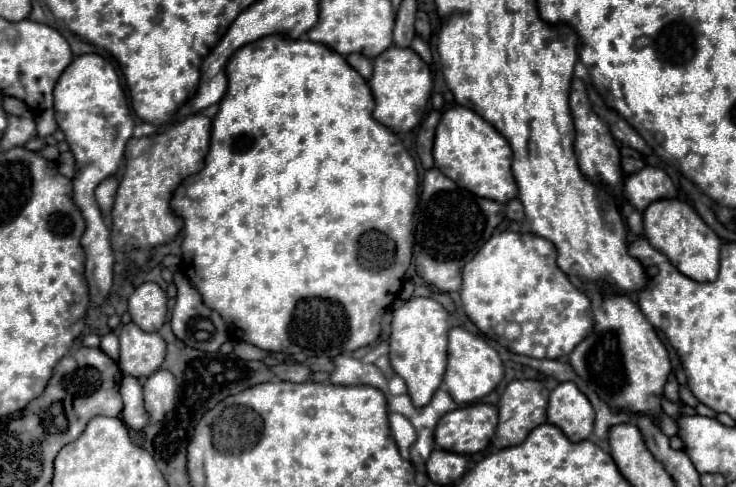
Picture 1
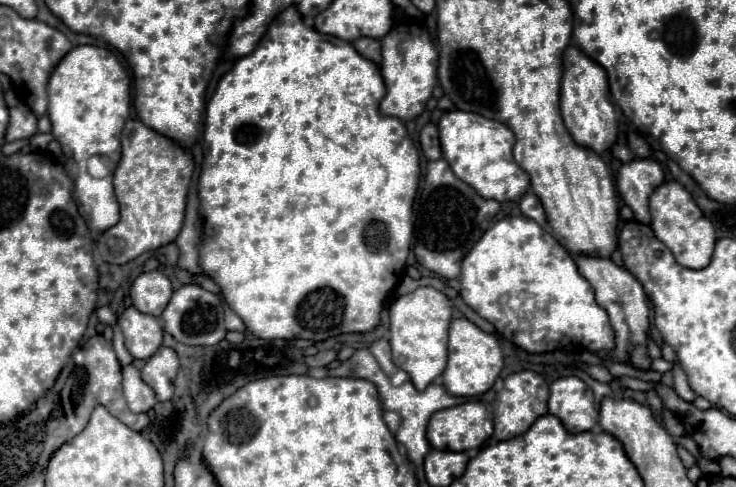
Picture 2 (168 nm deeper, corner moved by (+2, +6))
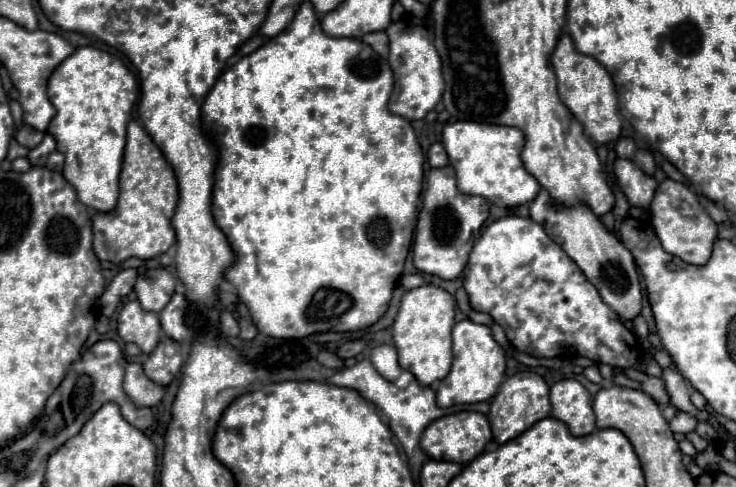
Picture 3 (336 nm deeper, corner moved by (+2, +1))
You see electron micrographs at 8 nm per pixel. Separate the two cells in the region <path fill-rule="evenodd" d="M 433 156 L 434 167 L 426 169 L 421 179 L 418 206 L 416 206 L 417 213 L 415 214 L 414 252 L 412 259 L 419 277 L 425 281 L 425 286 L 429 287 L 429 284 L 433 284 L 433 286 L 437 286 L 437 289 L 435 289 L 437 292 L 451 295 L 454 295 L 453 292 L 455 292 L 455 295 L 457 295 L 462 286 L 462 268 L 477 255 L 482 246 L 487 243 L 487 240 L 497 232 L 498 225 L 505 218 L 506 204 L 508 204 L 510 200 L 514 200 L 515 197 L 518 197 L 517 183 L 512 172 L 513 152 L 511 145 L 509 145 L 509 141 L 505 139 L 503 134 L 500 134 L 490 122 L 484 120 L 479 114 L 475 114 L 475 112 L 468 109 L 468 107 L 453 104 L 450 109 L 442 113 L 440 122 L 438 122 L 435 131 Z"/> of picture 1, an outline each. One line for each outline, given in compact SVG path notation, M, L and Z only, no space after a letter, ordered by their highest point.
M453 104L442 113L435 131L433 156L434 167L480 198L495 200L506 206L518 197L509 141L490 122L468 107Z
M437 167L426 169L421 179L419 190L417 213L415 214L414 252L413 262L420 278L425 281L425 286L429 284L437 286L437 292L443 294L459 294L462 286L462 268L467 262L477 255L487 240L497 232L498 225L505 218L505 205L480 198L471 191L459 186L454 179L448 178L445 173L439 171Z

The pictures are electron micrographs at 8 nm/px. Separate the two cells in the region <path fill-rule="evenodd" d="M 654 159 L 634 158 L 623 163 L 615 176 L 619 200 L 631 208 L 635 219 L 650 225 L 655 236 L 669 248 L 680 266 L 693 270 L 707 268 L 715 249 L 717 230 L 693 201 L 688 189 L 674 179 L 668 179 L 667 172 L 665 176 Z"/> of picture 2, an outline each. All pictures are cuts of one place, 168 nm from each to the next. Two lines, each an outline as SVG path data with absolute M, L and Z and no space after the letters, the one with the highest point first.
M655 157L630 160L630 162L623 163L620 170L615 176L615 187L618 191L619 200L631 208L635 214L634 218L643 224L650 225L650 211L649 211L649 197L658 186L664 184L668 180L668 174L663 174L661 166L655 162Z
M669 178L658 186L649 197L650 227L655 236L673 253L675 261L685 268L702 270L707 268L716 245L713 223L703 215L691 193L681 183Z

